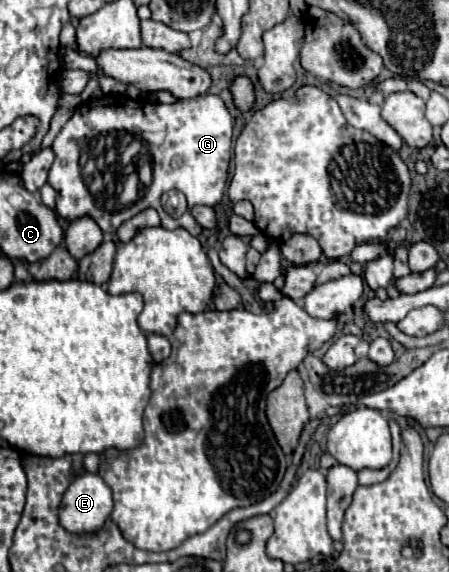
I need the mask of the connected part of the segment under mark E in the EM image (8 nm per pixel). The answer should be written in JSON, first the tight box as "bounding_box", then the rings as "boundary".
{"bounding_box":[60,466,112,534],"boundary":[[[76,466],[74,476],[70,480],[70,486],[64,492],[64,498],[60,504],[60,524],[68,532],[74,532],[74,534],[94,532],[106,522],[110,512],[112,512],[112,490],[110,490],[110,486],[98,474],[88,472],[82,466]]]}

